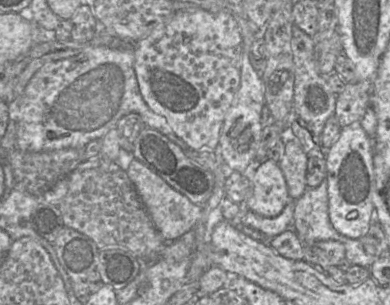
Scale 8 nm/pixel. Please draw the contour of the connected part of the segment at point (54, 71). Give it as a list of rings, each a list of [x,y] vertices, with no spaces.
[[[87,46],[77,55],[45,63],[30,79],[20,96],[20,121],[16,129],[16,149],[28,152],[53,151],[63,148],[83,149],[87,143],[102,138],[115,129],[126,114],[138,113],[146,126],[166,135],[185,152],[187,144],[179,138],[165,117],[153,112],[144,101],[134,71],[133,50],[112,49],[106,46]]]

